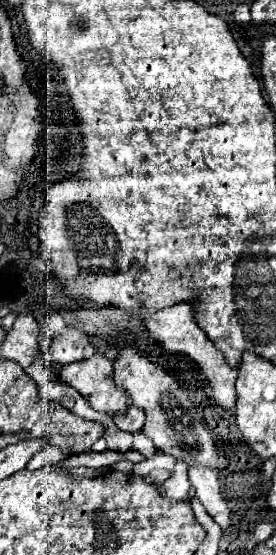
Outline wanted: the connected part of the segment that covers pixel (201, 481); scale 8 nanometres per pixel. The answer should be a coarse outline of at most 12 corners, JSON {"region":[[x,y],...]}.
{"region":[[190,466],[188,478],[214,522],[226,530],[230,510],[220,496],[218,472]]}

